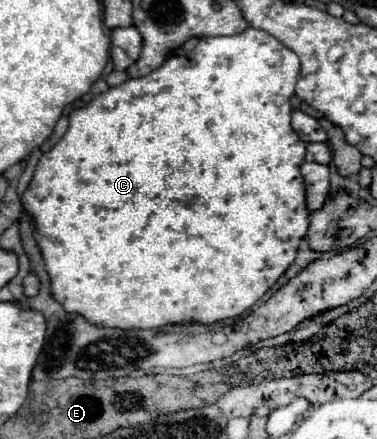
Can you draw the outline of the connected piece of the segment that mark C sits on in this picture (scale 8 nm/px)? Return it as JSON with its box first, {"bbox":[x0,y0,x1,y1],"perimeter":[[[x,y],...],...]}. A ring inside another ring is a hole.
{"bbox":[22,29,310,329],"perimeter":[[[246,29],[230,37],[202,37],[188,55],[168,57],[146,77],[128,79],[118,87],[110,87],[106,93],[96,95],[86,107],[74,109],[68,117],[68,131],[52,151],[40,157],[34,177],[22,195],[22,205],[30,213],[34,227],[38,227],[38,245],[58,303],[62,303],[66,311],[84,315],[90,323],[122,329],[158,329],[168,323],[208,325],[238,317],[250,309],[296,259],[298,245],[308,231],[310,211],[306,207],[304,179],[300,175],[306,143],[290,125],[290,97],[294,93],[298,73],[300,59],[292,49],[284,47],[278,39],[264,31]]]}

